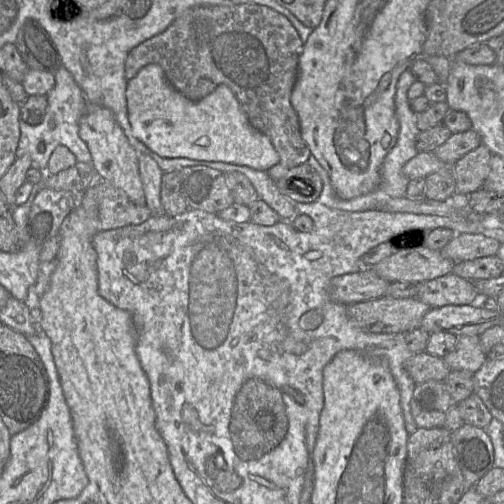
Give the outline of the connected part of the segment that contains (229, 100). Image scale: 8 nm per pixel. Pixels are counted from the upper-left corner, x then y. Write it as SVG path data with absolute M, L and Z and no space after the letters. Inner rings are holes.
M148 64L128 81L126 100L133 135L160 157L225 162L260 171L268 171L280 162L280 156L270 139L249 123L234 93L227 85L221 84L203 99L192 101L169 84L161 66Z

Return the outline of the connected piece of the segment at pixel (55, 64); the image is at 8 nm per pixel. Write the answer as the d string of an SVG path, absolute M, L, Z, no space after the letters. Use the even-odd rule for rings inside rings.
M36 20L24 22L15 46L29 69L55 74L62 66L56 45Z

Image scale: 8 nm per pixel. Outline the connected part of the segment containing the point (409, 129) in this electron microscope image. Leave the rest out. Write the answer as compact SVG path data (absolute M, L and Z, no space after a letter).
M407 69L400 75L397 86L396 86L396 94L395 94L395 113L396 118L399 123L399 131L395 145L391 148L391 150L385 156L381 168L380 168L380 183L379 185L371 192L350 199L344 200L339 198L335 191L332 188L330 183L330 178L327 171L320 165L317 159L311 154L307 160L307 164L309 164L320 176L323 188L322 191L316 201L322 203L323 205L338 210L344 210L349 212L357 212L357 211L365 211L374 209L379 206L384 201L393 198L401 198L406 197L406 189L409 182L409 179L403 173L403 167L411 158L413 158L417 153L416 149L416 139L420 132L417 128L417 114L411 109L410 102L407 97L407 92L409 87L415 82L415 78L413 77L411 70Z

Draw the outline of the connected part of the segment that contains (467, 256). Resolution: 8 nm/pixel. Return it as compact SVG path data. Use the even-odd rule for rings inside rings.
M456 234L441 250L452 261L460 262L495 255L501 243L482 234Z

